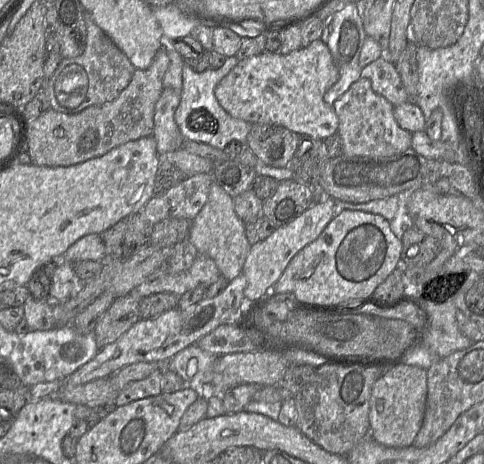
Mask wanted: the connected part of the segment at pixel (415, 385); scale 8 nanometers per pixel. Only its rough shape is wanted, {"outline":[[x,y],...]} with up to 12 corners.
{"outline":[[393,364],[372,386],[369,435],[413,445],[426,370]]}

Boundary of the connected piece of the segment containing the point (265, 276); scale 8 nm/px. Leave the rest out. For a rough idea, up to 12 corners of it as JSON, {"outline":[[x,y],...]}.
{"outline":[[315,202],[251,245],[244,296],[271,292],[291,259],[336,216]]}

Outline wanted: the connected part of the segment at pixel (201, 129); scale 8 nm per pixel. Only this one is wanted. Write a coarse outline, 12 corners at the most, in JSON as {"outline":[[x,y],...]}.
{"outline":[[238,62],[196,72],[184,63],[175,121],[185,139],[222,150],[247,144],[252,124],[215,96]]}

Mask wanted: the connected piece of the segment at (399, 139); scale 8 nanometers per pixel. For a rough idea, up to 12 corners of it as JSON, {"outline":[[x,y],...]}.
{"outline":[[361,77],[333,108],[343,155],[411,148],[394,106]]}

